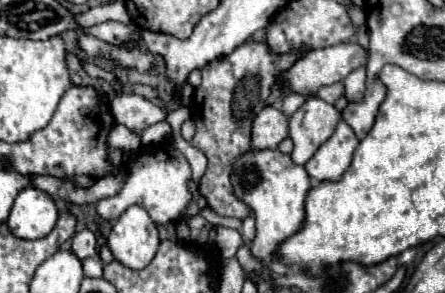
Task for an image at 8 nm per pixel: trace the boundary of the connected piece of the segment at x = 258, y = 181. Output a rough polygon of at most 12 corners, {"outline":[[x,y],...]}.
{"outline":[[278,148],[234,160],[234,196],[256,218],[252,254],[274,264],[302,228],[312,186]]}

